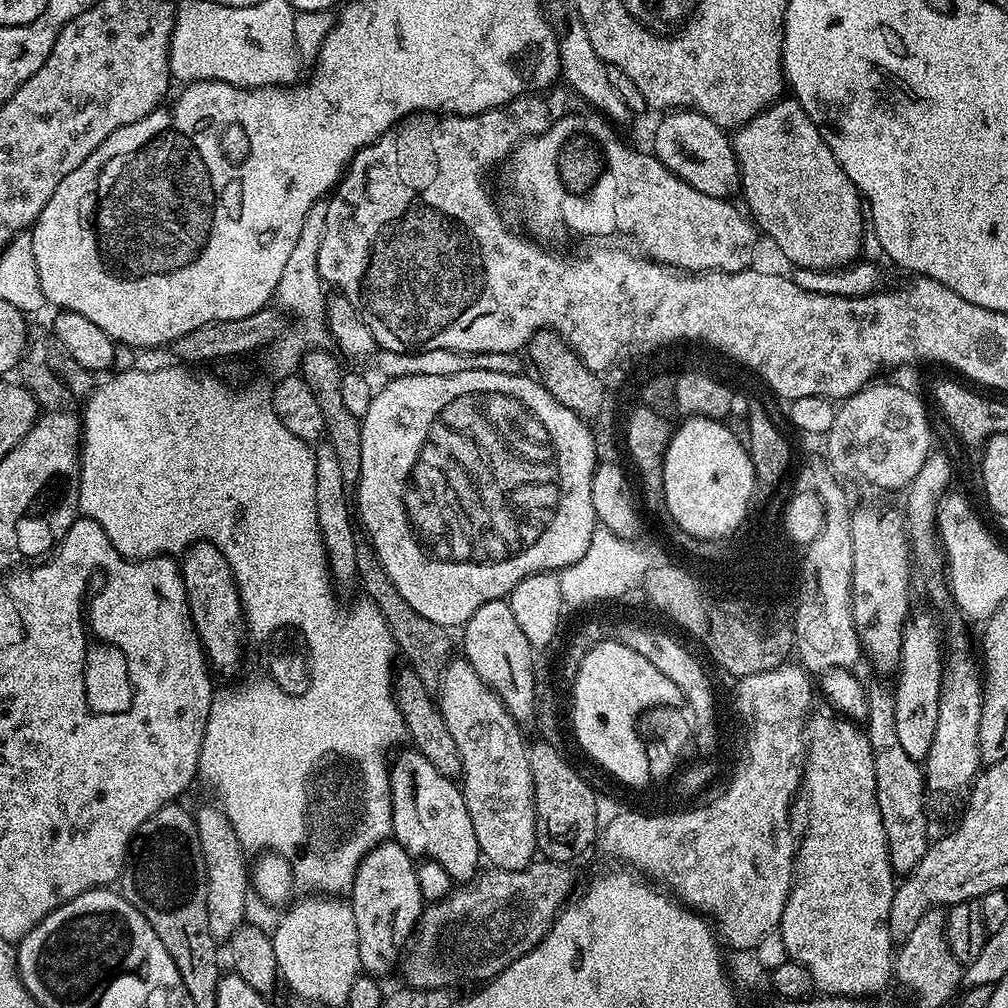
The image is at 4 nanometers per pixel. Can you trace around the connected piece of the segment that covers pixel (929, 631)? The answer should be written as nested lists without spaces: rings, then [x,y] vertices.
[[[920,612],[911,617],[908,623],[904,626],[904,637],[902,638],[902,650],[900,651],[900,663],[898,665],[898,677],[900,681],[895,681],[894,691],[896,693],[896,705],[894,706],[894,722],[898,729],[898,738],[902,741],[902,747],[905,748],[906,754],[910,754],[910,758],[914,758],[917,762],[923,761],[927,757],[930,750],[930,742],[934,738],[934,726],[938,726],[938,702],[940,701],[940,683],[944,677],[944,660],[942,659],[942,652],[940,656],[940,628],[936,625],[936,620],[928,612]]]

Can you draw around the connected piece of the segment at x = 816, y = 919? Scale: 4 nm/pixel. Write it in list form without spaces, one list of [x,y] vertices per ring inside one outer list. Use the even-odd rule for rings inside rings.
[[[813,715],[806,725],[806,759],[802,765],[802,800],[808,811],[808,821],[804,824],[804,836],[799,837],[794,865],[794,879],[792,889],[786,902],[786,910],[782,910],[780,927],[778,929],[788,951],[788,959],[796,960],[806,970],[810,970],[812,983],[821,993],[830,996],[855,996],[857,998],[872,998],[887,986],[888,980],[894,976],[894,945],[888,919],[890,918],[890,902],[896,893],[897,877],[892,870],[892,863],[888,857],[888,839],[886,830],[882,826],[882,814],[876,797],[876,779],[874,778],[874,750],[870,746],[867,731],[862,728],[856,732],[851,719],[841,718],[839,715]]]

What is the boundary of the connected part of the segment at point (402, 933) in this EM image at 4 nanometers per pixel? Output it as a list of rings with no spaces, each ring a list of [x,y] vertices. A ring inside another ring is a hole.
[[[395,842],[379,844],[368,852],[356,871],[350,903],[354,910],[354,922],[358,926],[361,969],[369,976],[384,978],[392,967],[392,971],[397,967],[402,949],[413,939],[416,925],[426,907],[411,854]]]

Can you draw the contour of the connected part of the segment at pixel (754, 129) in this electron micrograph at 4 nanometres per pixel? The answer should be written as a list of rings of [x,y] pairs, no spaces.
[[[781,98],[769,108],[763,108],[757,116],[735,129],[731,142],[740,164],[740,192],[748,203],[747,211],[755,227],[780,247],[789,265],[839,270],[859,257],[856,255],[864,244],[864,232],[866,236],[866,208],[861,194],[854,182],[850,182],[846,170],[842,170],[838,158],[834,158],[830,146],[826,146],[818,126],[814,126],[796,99]]]

